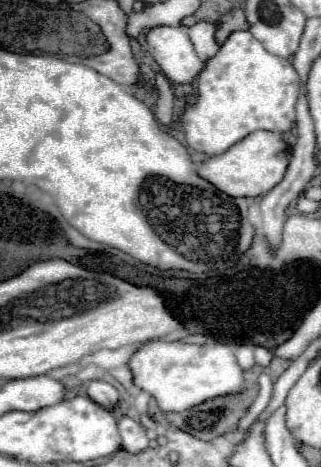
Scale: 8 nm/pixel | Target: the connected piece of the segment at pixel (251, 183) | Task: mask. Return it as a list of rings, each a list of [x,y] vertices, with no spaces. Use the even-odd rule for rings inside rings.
[[[254,131],[222,155],[210,157],[198,167],[198,173],[212,185],[218,185],[230,197],[260,197],[278,185],[286,173],[290,159],[290,145],[274,131]]]

